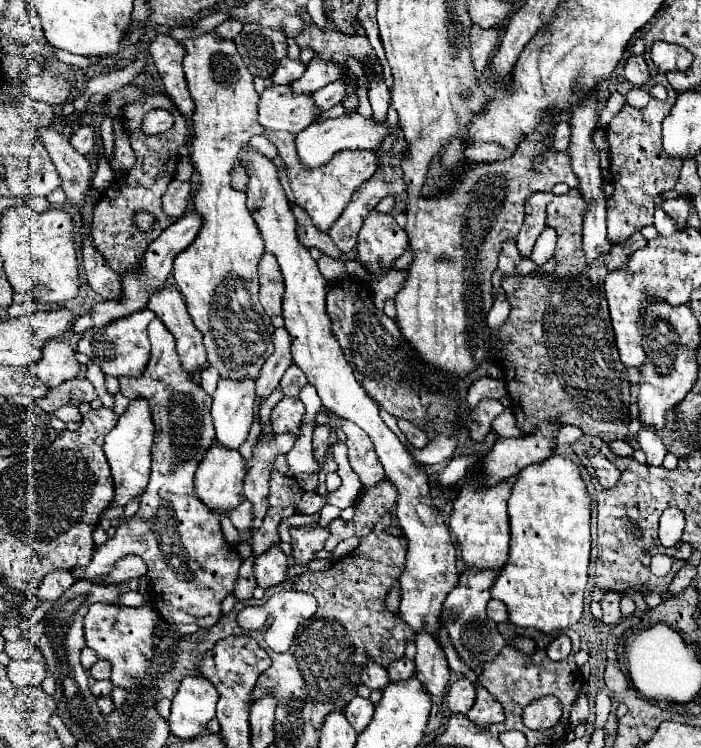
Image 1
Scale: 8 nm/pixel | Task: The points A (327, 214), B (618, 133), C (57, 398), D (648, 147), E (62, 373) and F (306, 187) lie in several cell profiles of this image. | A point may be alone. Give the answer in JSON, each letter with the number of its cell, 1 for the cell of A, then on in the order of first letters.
{"A":1,"B":2,"C":3,"D":2,"E":4,"F":1}

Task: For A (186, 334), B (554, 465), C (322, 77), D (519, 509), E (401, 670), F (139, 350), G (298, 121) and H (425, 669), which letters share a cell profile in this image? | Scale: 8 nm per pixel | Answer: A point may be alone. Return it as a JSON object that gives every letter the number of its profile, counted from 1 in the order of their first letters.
{"A":1,"B":2,"C":3,"D":2,"E":4,"F":5,"G":6,"H":7}

